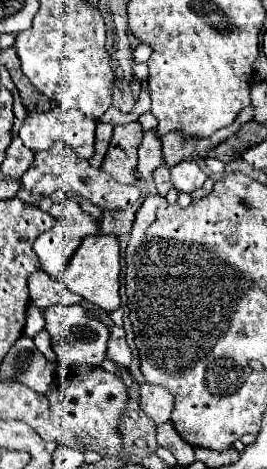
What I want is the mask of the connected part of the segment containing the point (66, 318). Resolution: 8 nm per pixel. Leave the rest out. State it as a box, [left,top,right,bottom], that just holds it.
[44,305,110,373]

